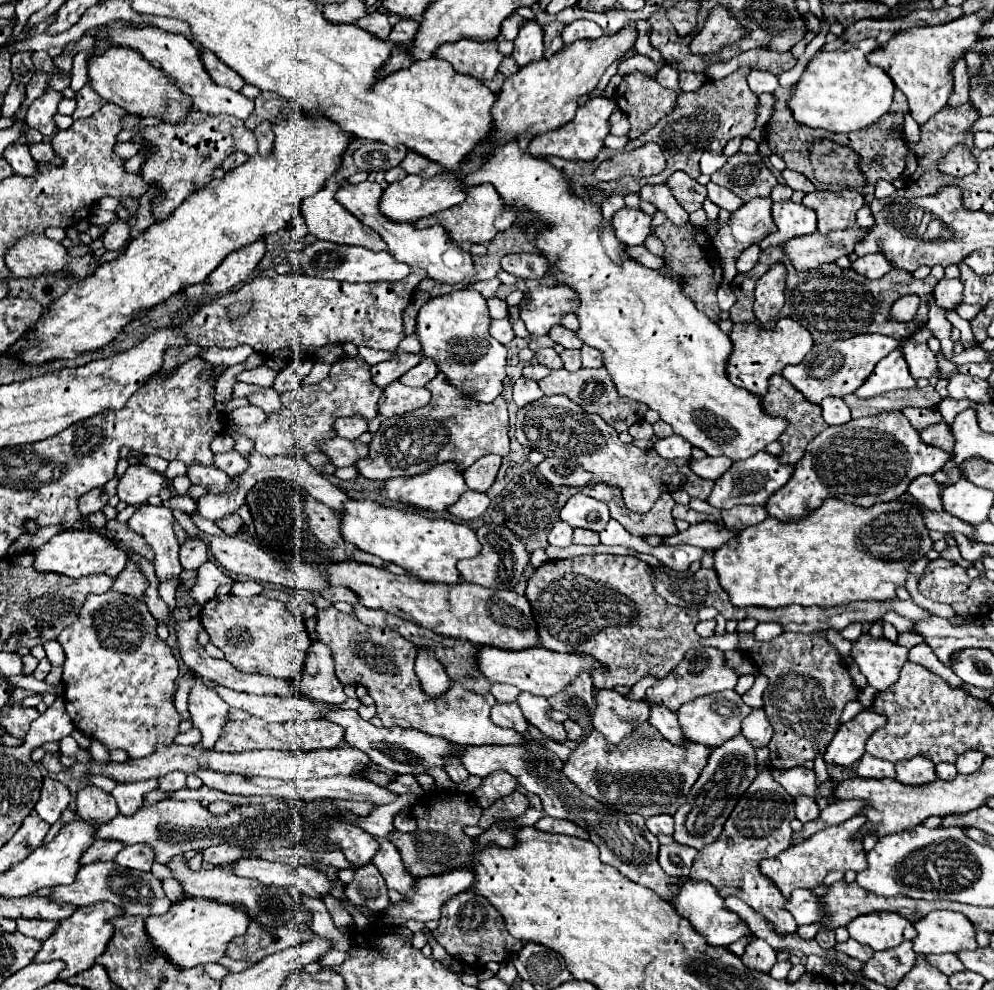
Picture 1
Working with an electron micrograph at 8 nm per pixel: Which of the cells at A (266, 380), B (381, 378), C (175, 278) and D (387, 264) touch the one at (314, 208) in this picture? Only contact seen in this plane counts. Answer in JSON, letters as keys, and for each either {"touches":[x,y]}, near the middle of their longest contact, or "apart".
{"A":"apart","B":"apart","C":{"touches":[310,197]},"D":{"touches":[352,244]}}

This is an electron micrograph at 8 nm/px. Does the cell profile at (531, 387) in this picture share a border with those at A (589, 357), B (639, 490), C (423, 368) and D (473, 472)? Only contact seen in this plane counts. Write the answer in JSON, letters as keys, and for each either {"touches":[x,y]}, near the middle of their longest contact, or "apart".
{"A":"apart","B":{"touches":[532,402]},"C":"apart","D":"apart"}

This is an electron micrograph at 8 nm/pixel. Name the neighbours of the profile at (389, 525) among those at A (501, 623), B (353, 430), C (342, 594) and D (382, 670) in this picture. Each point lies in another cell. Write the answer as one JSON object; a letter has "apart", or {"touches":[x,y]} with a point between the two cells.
{"A":{"touches":[432,582]},"B":"apart","C":"apart","D":"apart"}

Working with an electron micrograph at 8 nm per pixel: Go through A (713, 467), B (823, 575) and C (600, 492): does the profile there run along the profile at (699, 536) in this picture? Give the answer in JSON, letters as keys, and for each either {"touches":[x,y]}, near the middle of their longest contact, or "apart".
{"A":"apart","B":{"touches":[726,542]},"C":{"touches":[670,535]}}

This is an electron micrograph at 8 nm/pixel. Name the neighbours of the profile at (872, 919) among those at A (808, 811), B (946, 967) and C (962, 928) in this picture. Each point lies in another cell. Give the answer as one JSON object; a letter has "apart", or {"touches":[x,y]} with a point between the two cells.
{"A":"apart","B":"apart","C":{"touches":[915,932]}}

